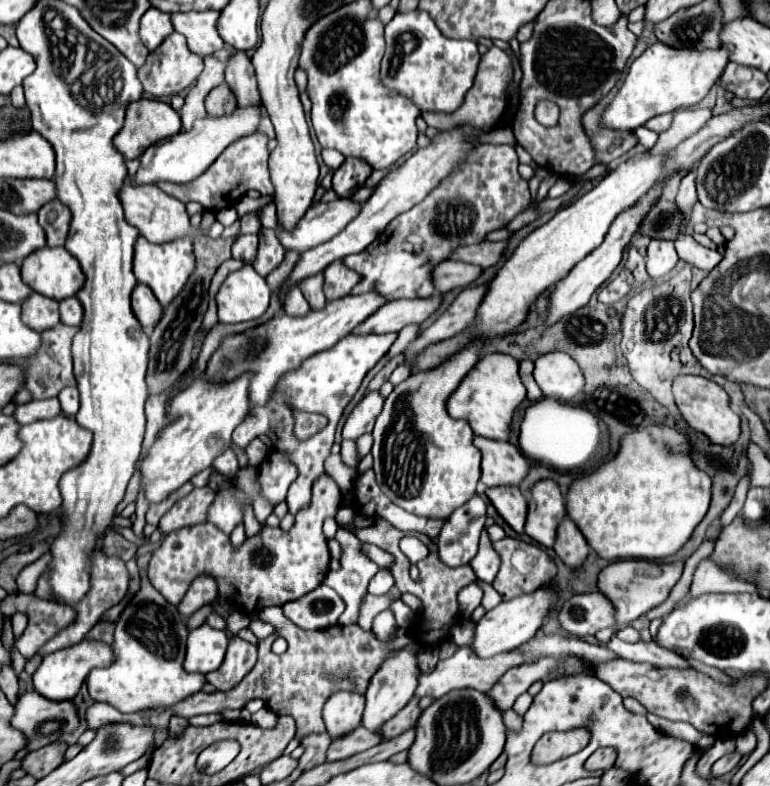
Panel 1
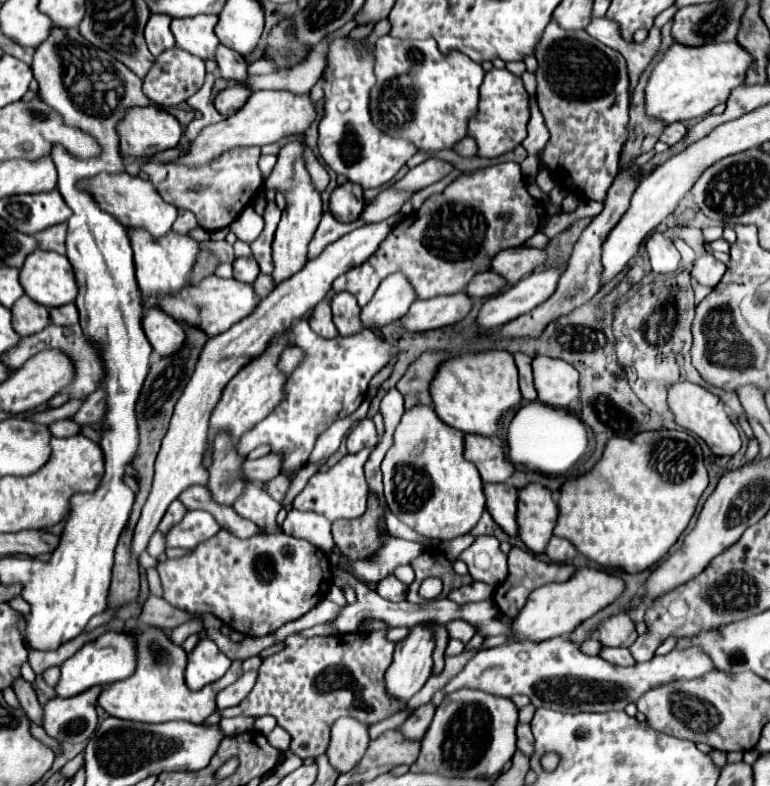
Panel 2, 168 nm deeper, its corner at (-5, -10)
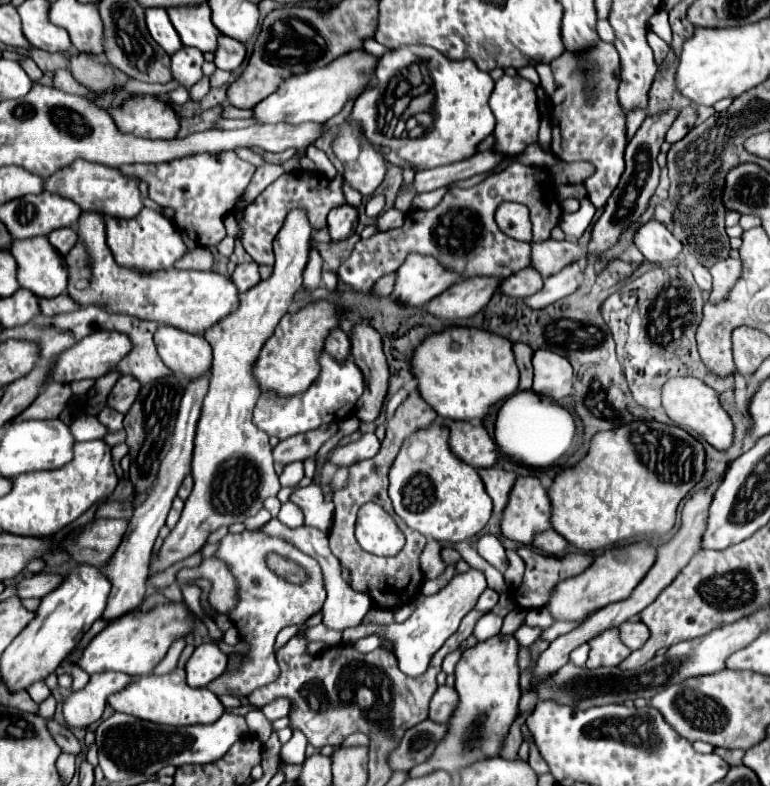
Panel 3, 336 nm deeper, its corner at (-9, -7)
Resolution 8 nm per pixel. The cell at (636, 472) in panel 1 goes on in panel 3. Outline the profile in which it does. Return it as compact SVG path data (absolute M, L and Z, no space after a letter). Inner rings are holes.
M632 421L610 431L594 433L586 457L574 467L562 469L548 489L552 503L550 525L570 545L582 551L608 549L640 537L660 539L674 527L678 503L702 479L702 473L704 447L680 427L658 421Z

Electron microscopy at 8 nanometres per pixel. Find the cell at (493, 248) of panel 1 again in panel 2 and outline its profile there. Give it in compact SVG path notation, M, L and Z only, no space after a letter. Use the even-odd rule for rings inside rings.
M516 246L516 248L506 248L506 250L498 252L492 258L490 270L500 274L510 286L510 284L516 284L524 274L542 266L544 262L546 262L546 252L544 250Z

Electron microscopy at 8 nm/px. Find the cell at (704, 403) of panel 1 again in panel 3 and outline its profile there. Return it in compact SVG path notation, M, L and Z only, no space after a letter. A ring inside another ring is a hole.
M696 377L668 379L662 387L662 407L674 425L696 431L712 447L728 449L732 445L734 425L732 425L728 413L722 409L720 401L718 401L718 393L714 389L710 389L706 383L702 383L700 379L696 379Z

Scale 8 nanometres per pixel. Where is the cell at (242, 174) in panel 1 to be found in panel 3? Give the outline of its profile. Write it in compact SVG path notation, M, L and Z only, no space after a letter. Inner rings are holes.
M234 151L218 153L196 153L190 157L180 157L166 163L132 163L122 165L120 171L126 177L148 183L150 199L160 207L174 209L176 227L194 239L202 247L212 247L226 237L222 217L236 209L236 201L242 191L248 187L256 167L248 161L242 161Z

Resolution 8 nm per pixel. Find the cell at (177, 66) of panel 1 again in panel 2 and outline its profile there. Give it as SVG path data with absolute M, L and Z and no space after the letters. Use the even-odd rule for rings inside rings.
M170 48L166 52L162 52L156 62L152 64L150 72L144 78L144 94L158 104L160 108L168 108L168 106L178 106L182 102L186 102L194 92L198 92L204 84L204 76L206 76L206 68L204 62L198 60L198 56L188 54L186 50L180 48Z

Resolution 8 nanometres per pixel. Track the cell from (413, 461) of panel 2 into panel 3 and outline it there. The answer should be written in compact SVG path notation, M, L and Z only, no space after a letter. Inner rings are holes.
M438 423L414 433L414 437L402 445L390 469L388 493L396 515L404 519L410 529L440 543L460 543L474 537L492 515L492 501L482 479L474 467L460 461L448 449L448 429Z

